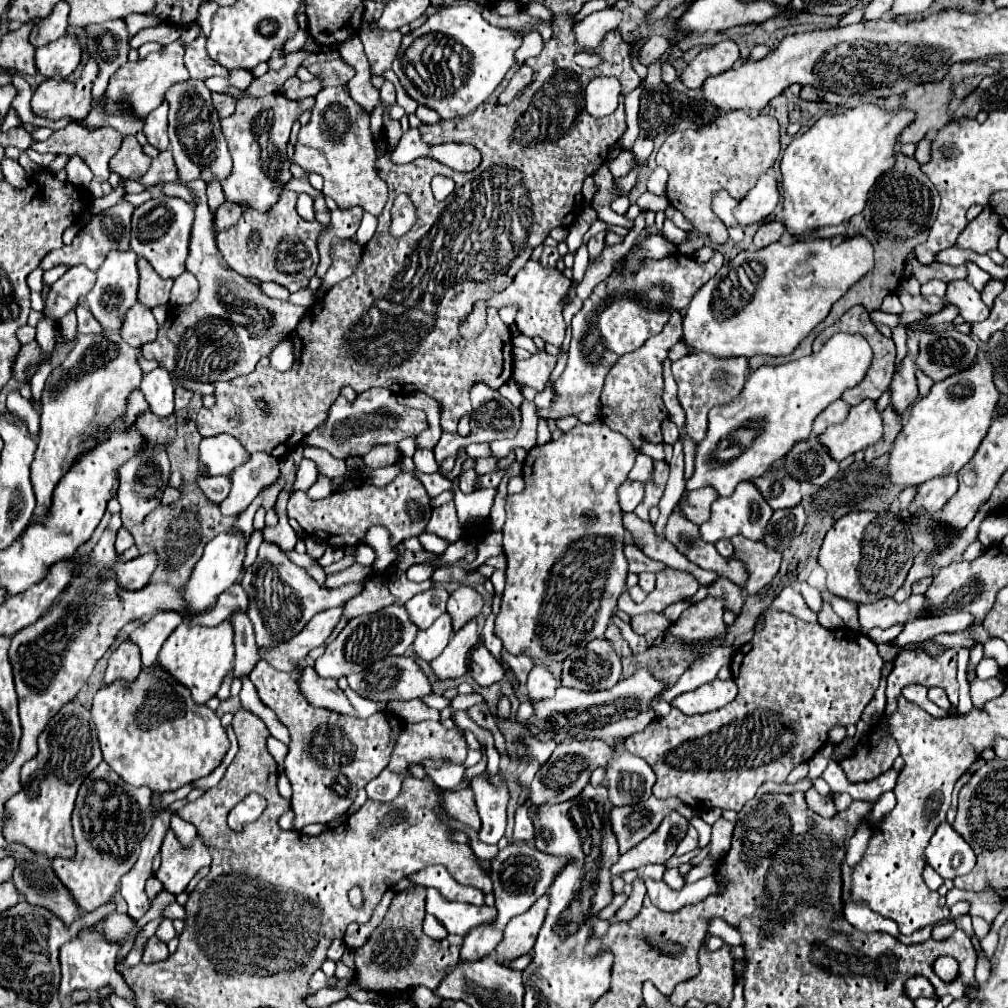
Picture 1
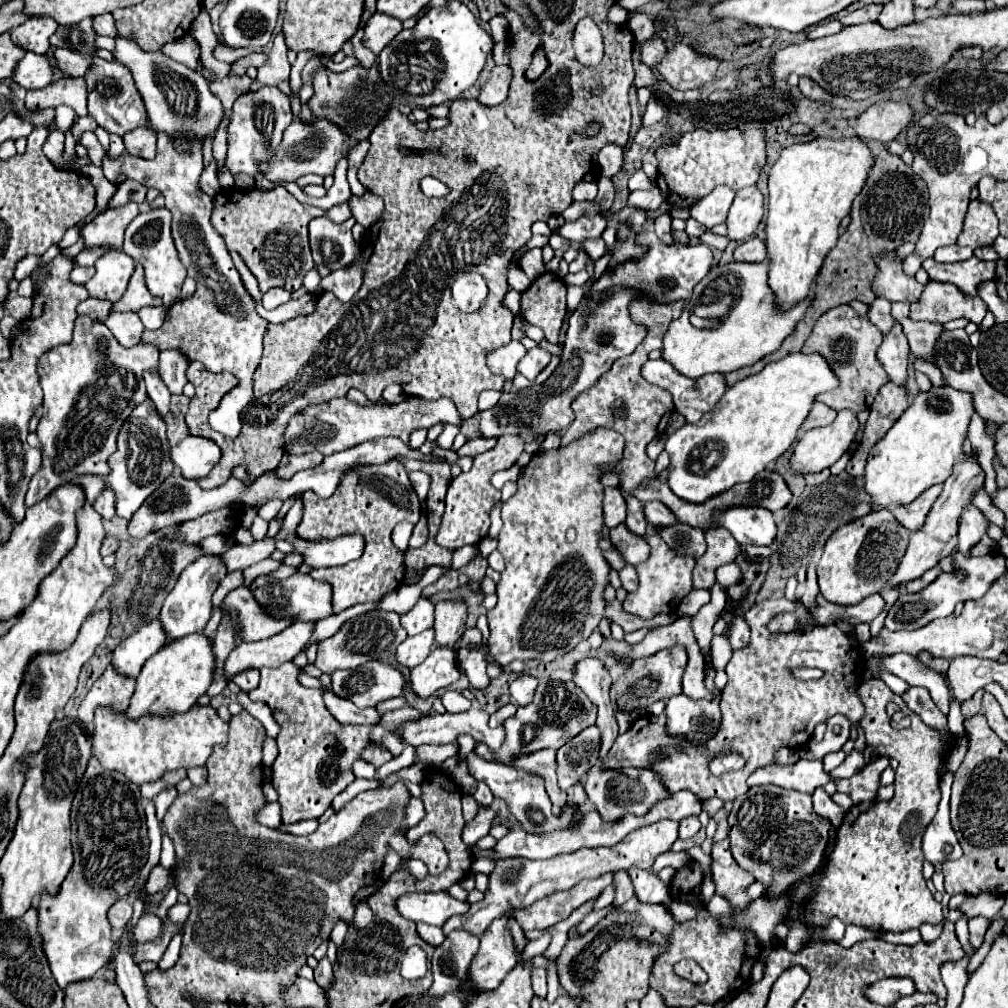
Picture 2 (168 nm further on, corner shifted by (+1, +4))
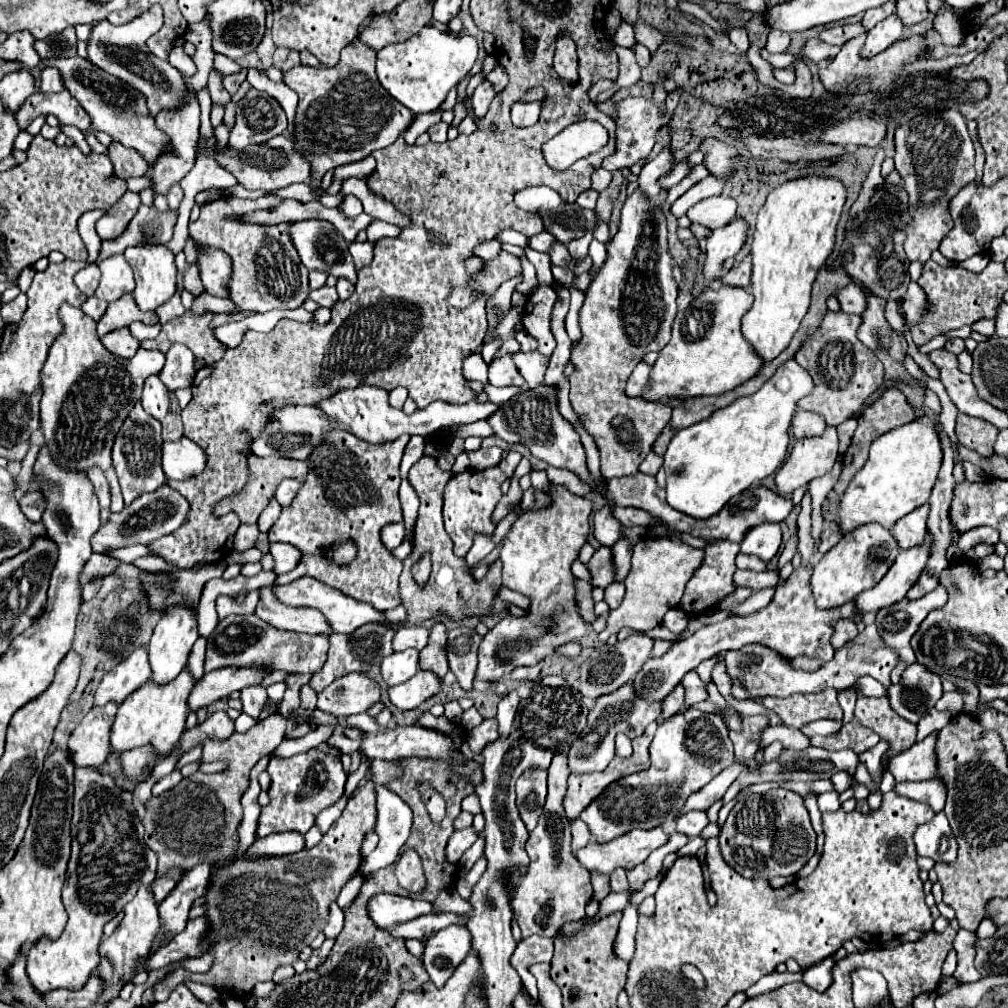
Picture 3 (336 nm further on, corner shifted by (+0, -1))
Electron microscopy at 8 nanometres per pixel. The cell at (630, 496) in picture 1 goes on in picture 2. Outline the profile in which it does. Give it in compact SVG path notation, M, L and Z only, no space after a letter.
M616 487L604 489L604 527L614 529L626 519L626 501Z

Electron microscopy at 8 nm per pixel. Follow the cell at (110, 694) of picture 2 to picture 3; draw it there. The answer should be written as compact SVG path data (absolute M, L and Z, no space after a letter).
M107 702L105 706L93 706L69 738L69 754L73 754L75 766L101 768L109 752L109 736L119 704Z

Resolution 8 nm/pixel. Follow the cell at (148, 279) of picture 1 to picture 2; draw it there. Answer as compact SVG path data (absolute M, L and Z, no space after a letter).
M136 265L126 293L120 297L120 301L116 301L116 305L112 305L112 311L138 311L142 307L158 307L158 305L162 305L162 301L148 293L148 287L144 283L144 269Z

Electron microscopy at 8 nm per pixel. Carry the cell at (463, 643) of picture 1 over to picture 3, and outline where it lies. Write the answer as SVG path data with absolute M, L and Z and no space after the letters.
M419 670L403 684L389 688L389 698L399 710L413 710L443 688L443 680L431 670Z

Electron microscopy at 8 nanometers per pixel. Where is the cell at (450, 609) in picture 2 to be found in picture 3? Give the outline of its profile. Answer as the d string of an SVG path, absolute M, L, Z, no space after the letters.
M435 622L431 628L429 644L419 654L419 666L423 670L433 670L439 678L443 678L449 670L447 664L447 626L443 622Z

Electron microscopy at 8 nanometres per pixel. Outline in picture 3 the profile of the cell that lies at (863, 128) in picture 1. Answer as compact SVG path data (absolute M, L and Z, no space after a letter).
M805 176L773 188L759 210L751 246L751 292L755 302L743 318L743 332L763 362L781 354L797 332L811 302L811 286L835 248L835 228L847 200L845 184L835 176Z

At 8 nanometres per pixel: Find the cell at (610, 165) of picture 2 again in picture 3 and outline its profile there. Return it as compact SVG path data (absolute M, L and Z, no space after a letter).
M599 168L599 170L593 172L591 180L593 180L591 188L595 188L597 192L601 192L601 190L605 190L605 188L609 186L609 182L611 182L611 172L605 170L605 168Z

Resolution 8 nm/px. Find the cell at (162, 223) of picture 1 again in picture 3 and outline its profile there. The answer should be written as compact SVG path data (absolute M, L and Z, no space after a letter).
M141 242L137 246L129 246L125 250L125 258L135 272L133 296L141 310L155 310L157 306L171 300L171 296L177 290L177 266L175 266L175 254L165 244Z

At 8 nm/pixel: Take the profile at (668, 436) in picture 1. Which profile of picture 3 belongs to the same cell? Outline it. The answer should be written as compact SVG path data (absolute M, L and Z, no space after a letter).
M795 360L787 362L787 382L783 378L783 370L785 366L777 368L777 372L755 394L737 398L733 404L715 410L709 418L689 428L683 428L673 436L665 452L665 464L663 464L667 472L665 490L669 506L693 518L709 518L717 514L733 496L747 490L751 484L761 482L783 464L789 448L789 428L797 410L797 400L809 396L815 388L811 374L805 368L801 368Z

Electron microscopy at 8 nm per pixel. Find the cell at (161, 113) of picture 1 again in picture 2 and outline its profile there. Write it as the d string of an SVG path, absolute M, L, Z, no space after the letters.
M150 127L134 129L132 133L126 133L122 141L128 155L144 157L144 159L152 159L156 155L156 133Z

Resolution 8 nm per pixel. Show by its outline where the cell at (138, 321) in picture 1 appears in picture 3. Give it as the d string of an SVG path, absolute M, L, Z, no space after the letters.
M117 328L113 332L107 332L101 338L101 342L105 344L107 350L111 350L111 354L115 354L119 358L133 358L139 348L139 340L133 338L129 328Z

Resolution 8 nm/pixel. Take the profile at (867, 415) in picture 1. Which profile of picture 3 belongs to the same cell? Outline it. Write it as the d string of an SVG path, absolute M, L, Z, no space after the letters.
M827 426L821 436L795 440L775 476L779 494L787 496L811 480L825 476L833 468L837 456L839 436L835 426Z

